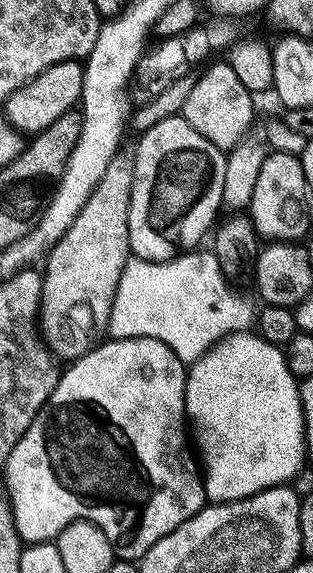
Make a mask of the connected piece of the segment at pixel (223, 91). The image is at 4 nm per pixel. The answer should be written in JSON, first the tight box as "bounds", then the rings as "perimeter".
{"bounds":[179,61,254,153],"perimeter":[[[221,61],[214,67],[207,68],[194,81],[193,88],[186,93],[185,100],[181,103],[179,114],[187,121],[187,125],[191,125],[191,129],[195,129],[195,133],[207,137],[211,145],[227,153],[239,145],[239,141],[254,126],[253,99],[254,96],[243,85],[243,81],[235,77],[235,69],[228,62]]]}

